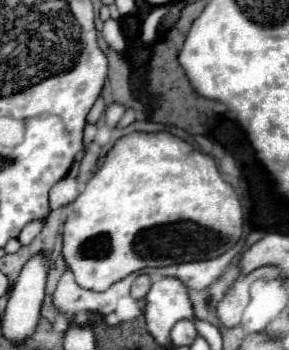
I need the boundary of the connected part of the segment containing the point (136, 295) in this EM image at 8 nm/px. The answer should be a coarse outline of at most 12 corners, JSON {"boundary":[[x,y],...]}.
{"boundary":[[140,274],[134,284],[130,296],[140,300],[150,290],[150,278]]}

